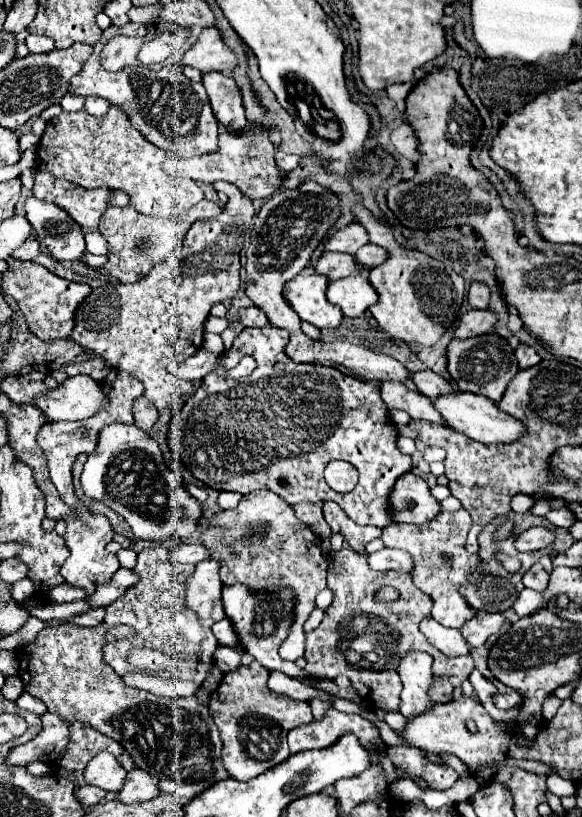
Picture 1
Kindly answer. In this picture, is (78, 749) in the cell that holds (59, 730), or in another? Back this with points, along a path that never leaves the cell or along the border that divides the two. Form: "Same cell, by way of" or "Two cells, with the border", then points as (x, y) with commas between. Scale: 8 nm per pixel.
Two cells, with the border (58, 769), (60, 757), (62, 756), (62, 753), (68, 748), (68, 745), (71, 743), (70, 725), (72, 721)

